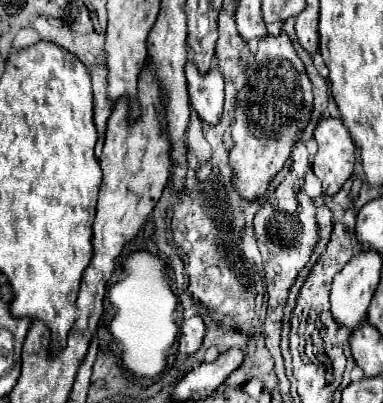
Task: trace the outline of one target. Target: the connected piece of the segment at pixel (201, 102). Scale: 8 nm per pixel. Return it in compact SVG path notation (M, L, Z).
M190 59L186 63L186 79L192 109L206 123L218 123L224 105L224 75L220 75L220 69L214 65L206 75L200 75Z

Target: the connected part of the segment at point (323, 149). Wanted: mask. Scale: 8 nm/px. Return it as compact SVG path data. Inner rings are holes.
M322 119L318 123L318 127L314 129L314 139L318 143L318 151L314 155L314 161L312 161L312 169L316 173L316 177L322 181L322 189L326 195L336 195L342 185L352 177L354 173L354 167L356 167L356 145L348 133L348 129L344 127L342 119Z

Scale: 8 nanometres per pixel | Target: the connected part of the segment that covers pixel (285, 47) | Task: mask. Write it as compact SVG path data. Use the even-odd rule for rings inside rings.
M284 31L260 39L254 61L248 67L248 83L238 93L236 117L230 127L234 141L230 149L234 187L244 199L266 193L268 183L284 167L296 135L304 131L312 113L312 83Z

